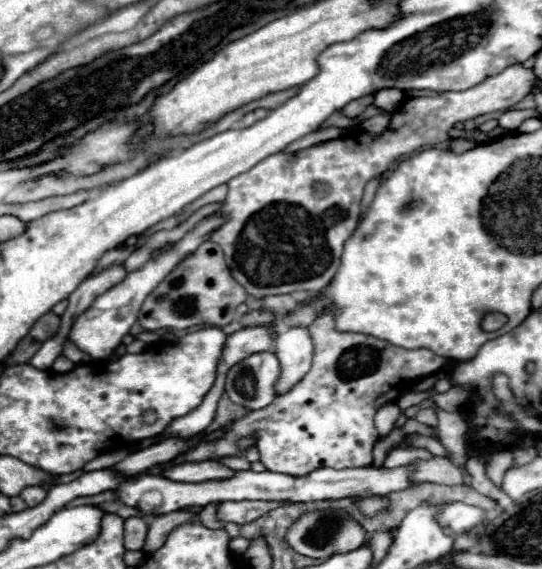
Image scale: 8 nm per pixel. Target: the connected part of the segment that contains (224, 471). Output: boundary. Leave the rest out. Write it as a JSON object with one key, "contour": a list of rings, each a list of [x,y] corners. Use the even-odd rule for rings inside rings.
{"contour":[[[201,461],[201,463],[175,465],[167,469],[163,475],[171,481],[181,481],[181,483],[205,483],[205,481],[231,479],[235,471],[219,461]]]}

